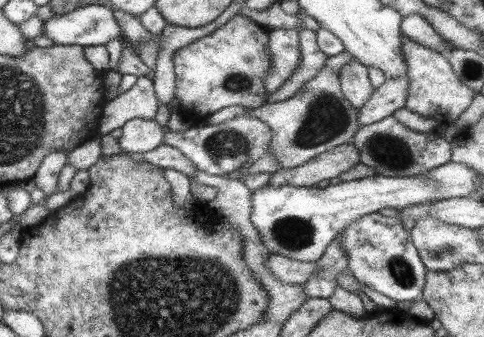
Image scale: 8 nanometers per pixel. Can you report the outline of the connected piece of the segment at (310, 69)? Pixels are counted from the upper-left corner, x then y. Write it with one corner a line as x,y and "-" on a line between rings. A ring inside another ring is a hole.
301,25
298,31
298,46
301,60
293,75
290,75
277,91
266,93
264,103
279,102
293,97
306,81
313,79
321,70
326,69
324,64
328,57
319,51
314,31

